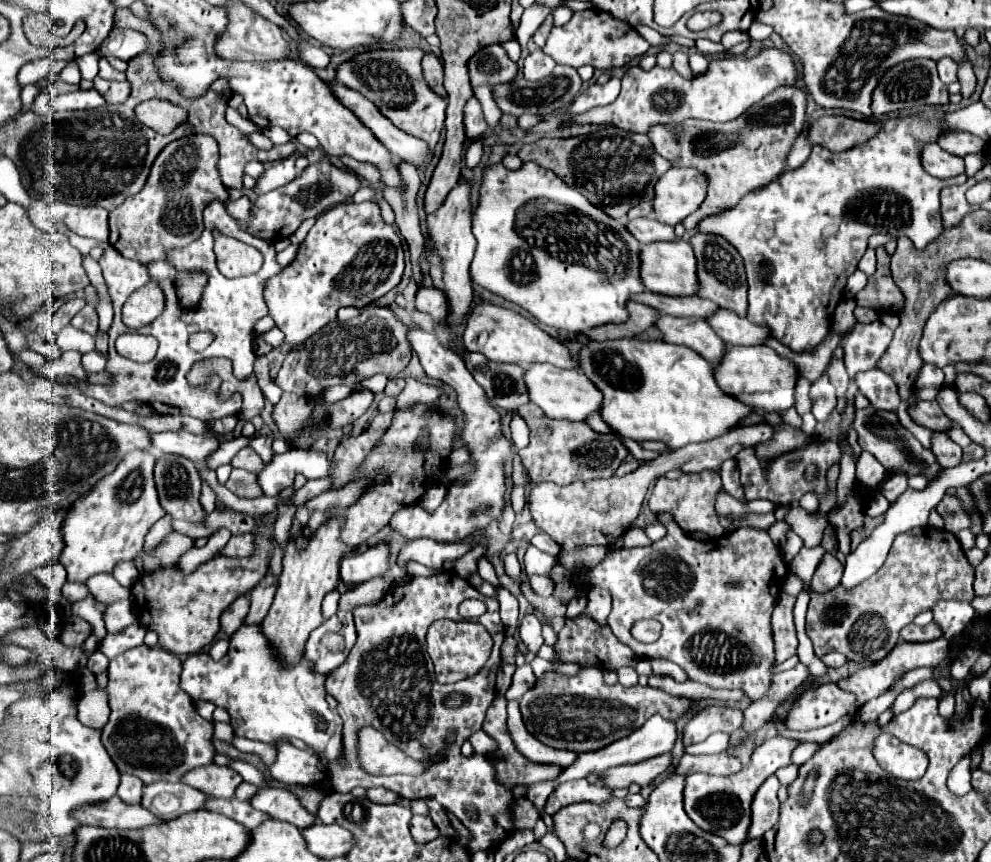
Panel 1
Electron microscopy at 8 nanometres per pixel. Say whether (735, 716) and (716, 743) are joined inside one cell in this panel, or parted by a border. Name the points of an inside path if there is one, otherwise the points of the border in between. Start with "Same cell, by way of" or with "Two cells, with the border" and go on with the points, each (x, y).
Two cells, with the border (686, 746), (689, 746), (690, 744), (697, 744), (703, 742), (710, 735), (715, 734), (716, 732), (730, 734)

